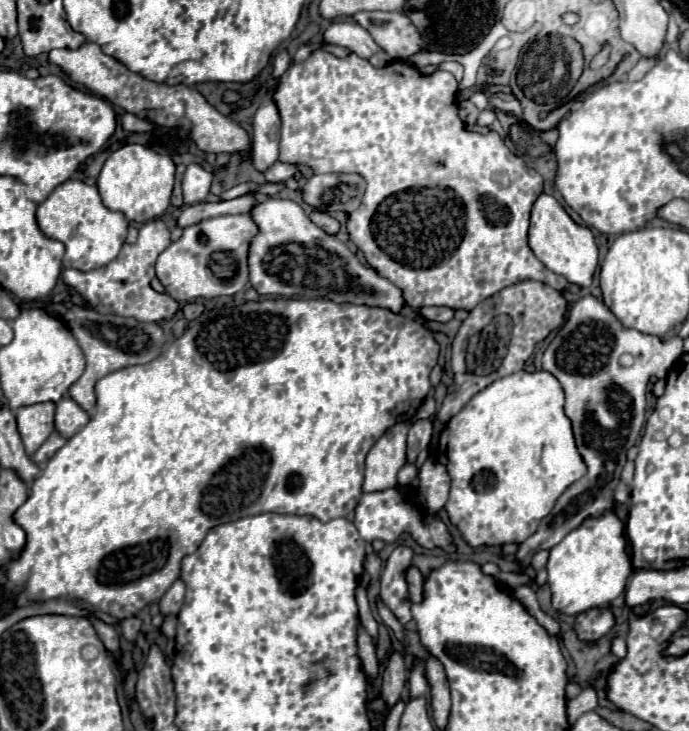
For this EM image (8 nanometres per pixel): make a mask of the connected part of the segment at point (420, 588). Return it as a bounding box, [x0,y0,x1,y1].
[405,565,425,603]

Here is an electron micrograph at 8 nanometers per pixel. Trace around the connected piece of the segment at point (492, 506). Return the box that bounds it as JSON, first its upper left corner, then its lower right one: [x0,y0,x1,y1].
[437,371,587,547]

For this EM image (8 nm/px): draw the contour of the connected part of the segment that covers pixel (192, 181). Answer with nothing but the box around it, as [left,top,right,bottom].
[183,165,213,205]

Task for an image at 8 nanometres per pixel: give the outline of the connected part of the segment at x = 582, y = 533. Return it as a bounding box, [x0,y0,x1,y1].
[547,511,633,615]

